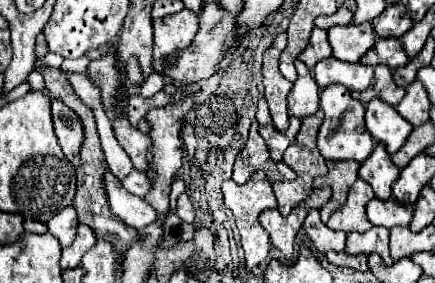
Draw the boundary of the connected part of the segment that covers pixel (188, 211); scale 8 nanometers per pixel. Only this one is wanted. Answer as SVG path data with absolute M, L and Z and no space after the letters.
M182 193L182 195L178 197L176 215L178 215L182 221L186 221L186 223L192 223L192 221L194 221L194 207L192 207L192 203L190 203L190 199L188 199L186 193Z

